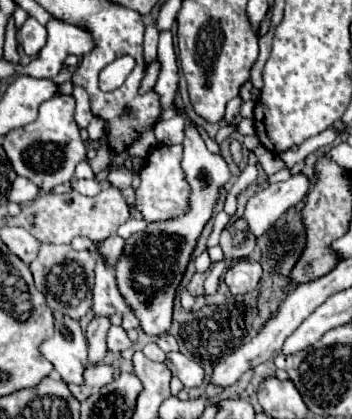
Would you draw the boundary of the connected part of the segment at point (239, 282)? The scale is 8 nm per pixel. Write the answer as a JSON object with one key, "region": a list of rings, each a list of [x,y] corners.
{"region":[[[234,260],[226,272],[226,284],[234,296],[242,296],[252,292],[262,276],[262,268],[252,260]]]}

